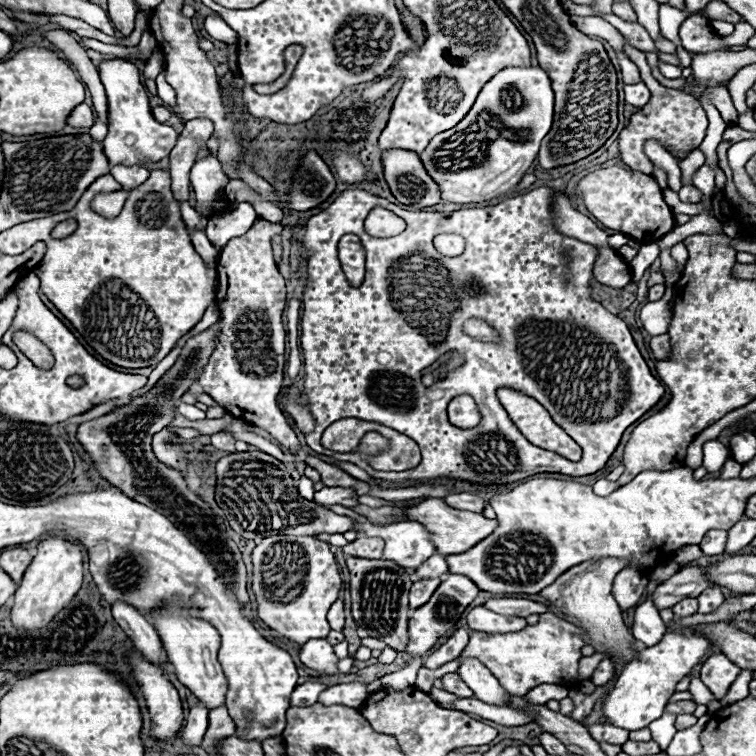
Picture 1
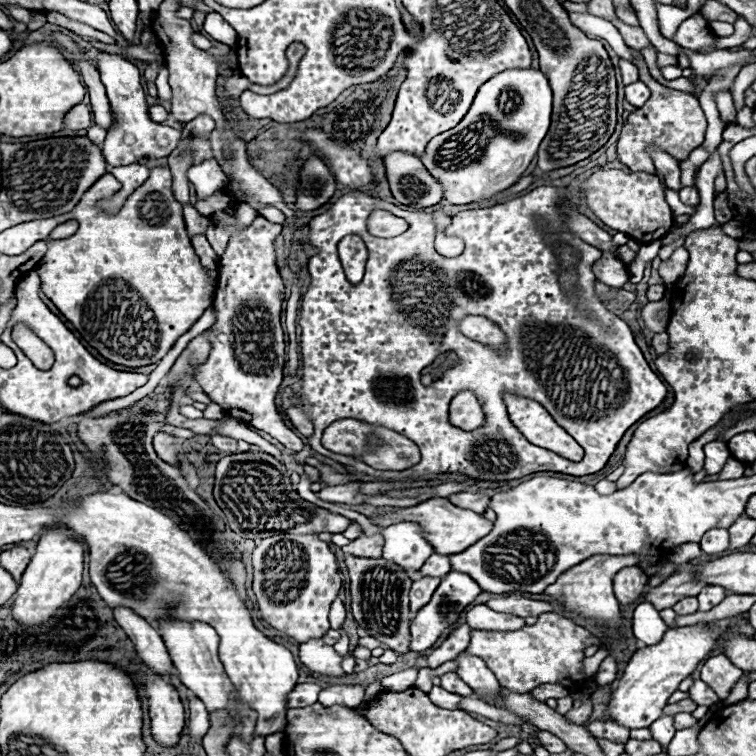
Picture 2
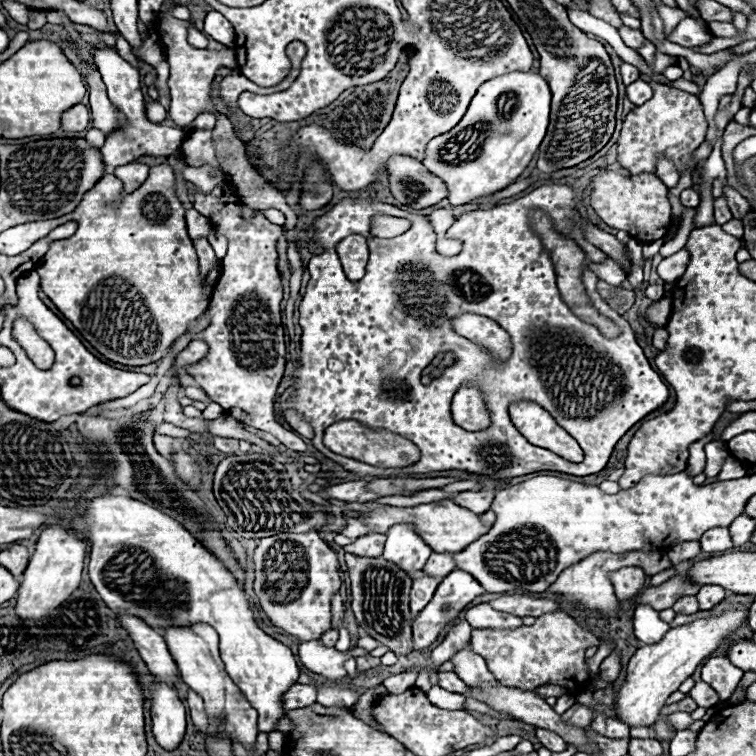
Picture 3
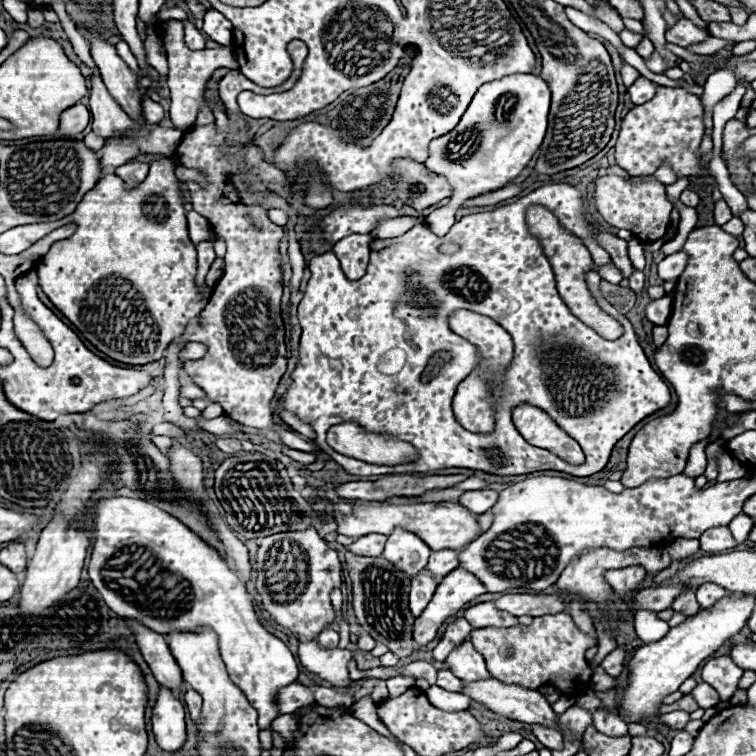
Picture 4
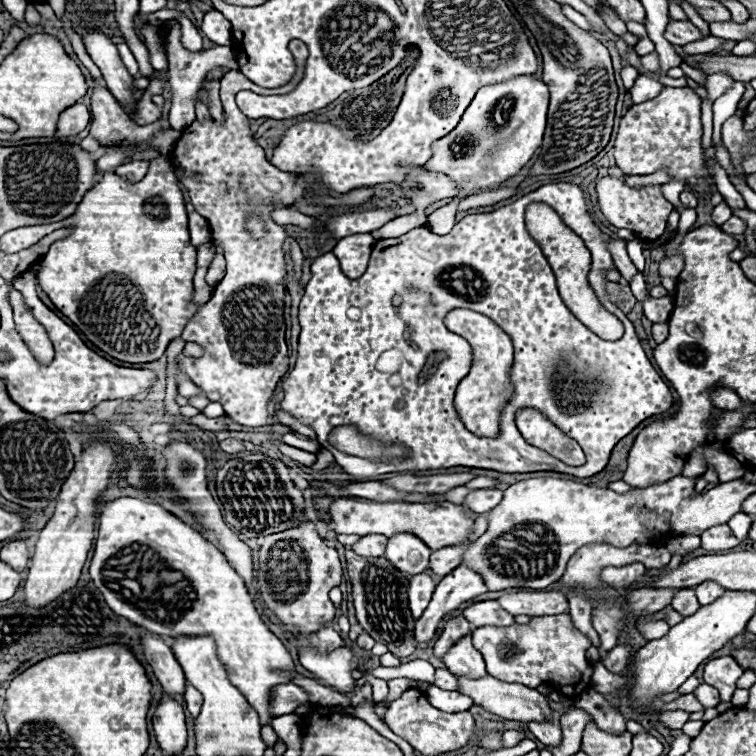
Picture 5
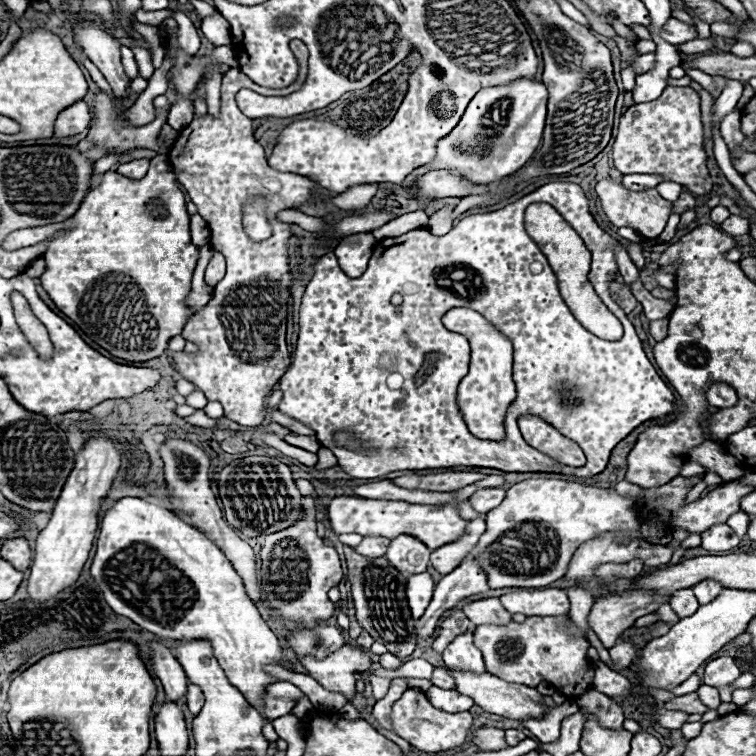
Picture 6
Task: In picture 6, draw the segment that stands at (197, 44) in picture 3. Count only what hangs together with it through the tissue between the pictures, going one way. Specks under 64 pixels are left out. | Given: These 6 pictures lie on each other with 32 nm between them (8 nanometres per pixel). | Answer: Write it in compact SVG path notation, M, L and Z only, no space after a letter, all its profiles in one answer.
M176 10L174 20L178 22L178 46L188 54L196 54L200 50L200 36L198 36L196 26L180 10Z

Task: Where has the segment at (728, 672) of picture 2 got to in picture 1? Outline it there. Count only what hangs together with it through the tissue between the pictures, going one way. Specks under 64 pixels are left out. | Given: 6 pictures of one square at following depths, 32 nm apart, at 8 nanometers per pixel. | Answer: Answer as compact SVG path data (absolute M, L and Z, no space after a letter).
M714 654L704 660L702 670L700 670L700 680L710 688L710 692L716 698L722 698L726 688L730 688L730 684L738 676L738 670L740 668L736 664L732 664L726 656Z

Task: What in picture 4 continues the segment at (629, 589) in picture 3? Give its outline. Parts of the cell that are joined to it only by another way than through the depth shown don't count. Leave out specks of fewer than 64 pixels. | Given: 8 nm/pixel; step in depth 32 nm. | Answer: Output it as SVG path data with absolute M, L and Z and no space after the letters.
M626 566L626 568L606 572L606 580L610 582L610 586L614 588L614 592L620 598L626 598L626 596L632 596L634 592L638 592L644 582L644 576L646 576L646 572L642 566Z

